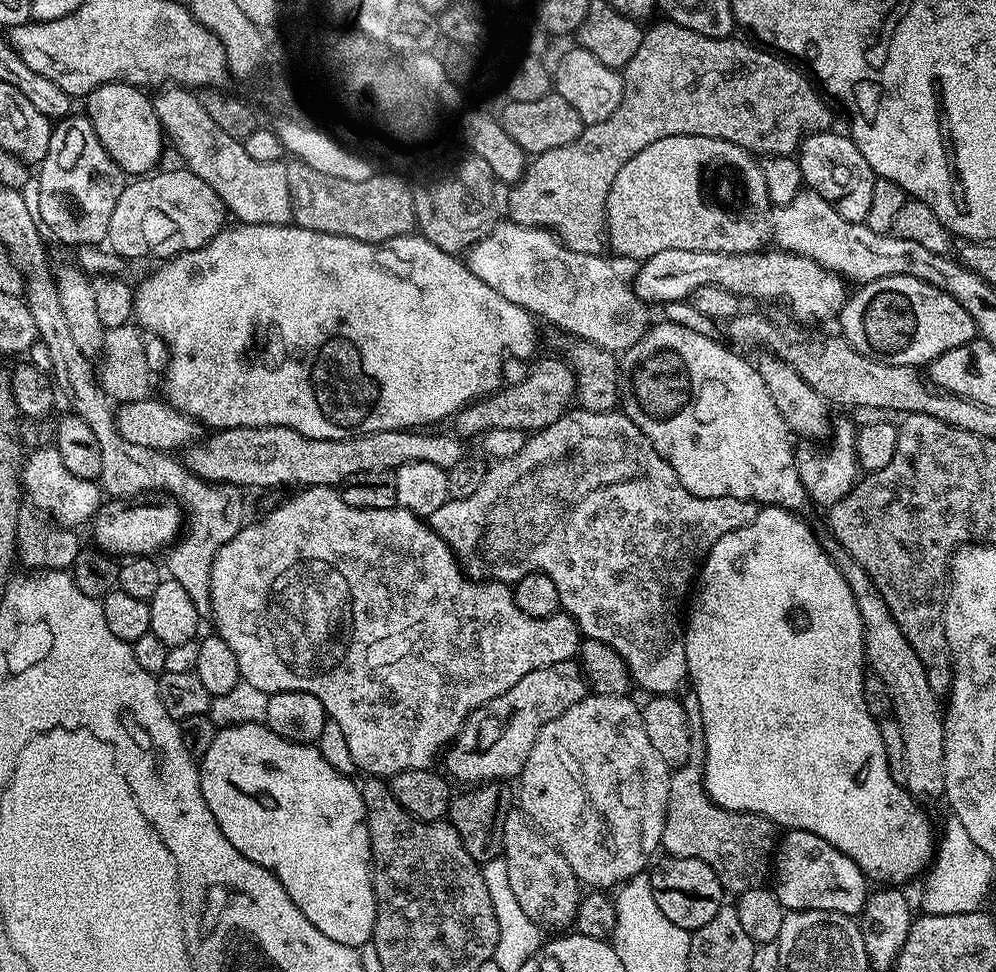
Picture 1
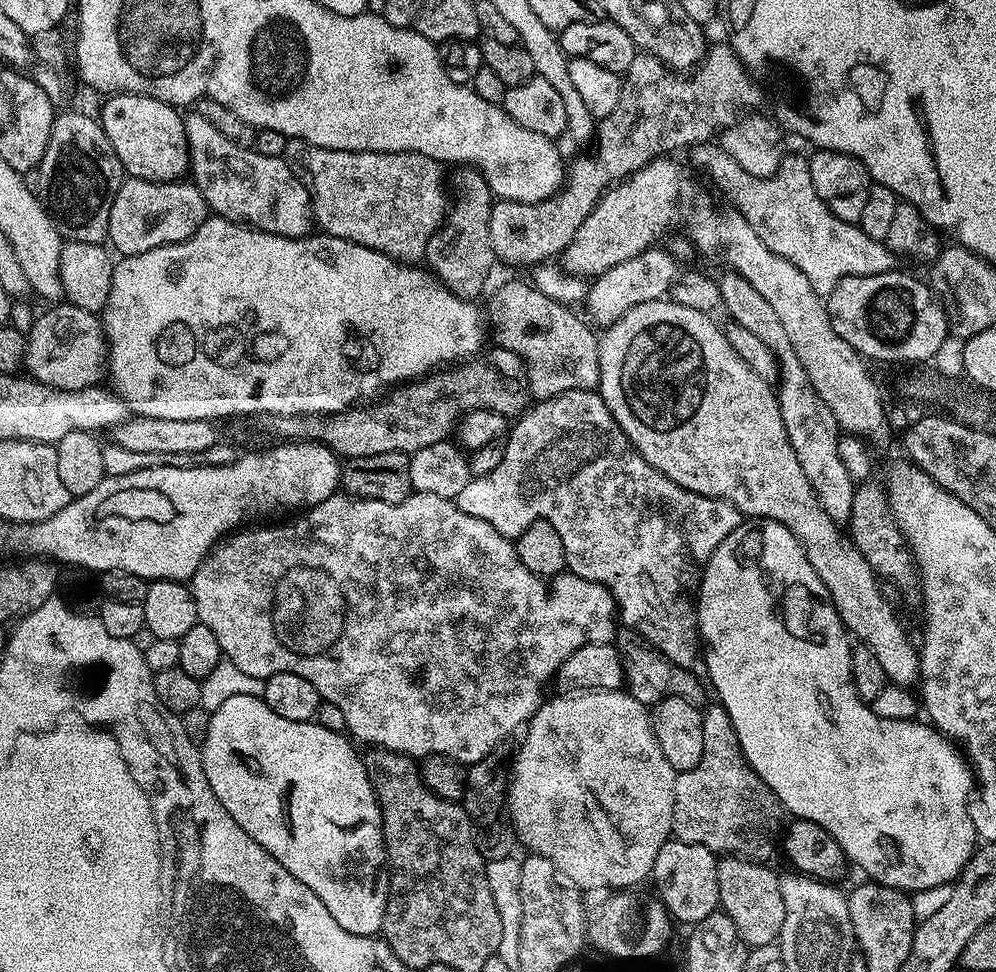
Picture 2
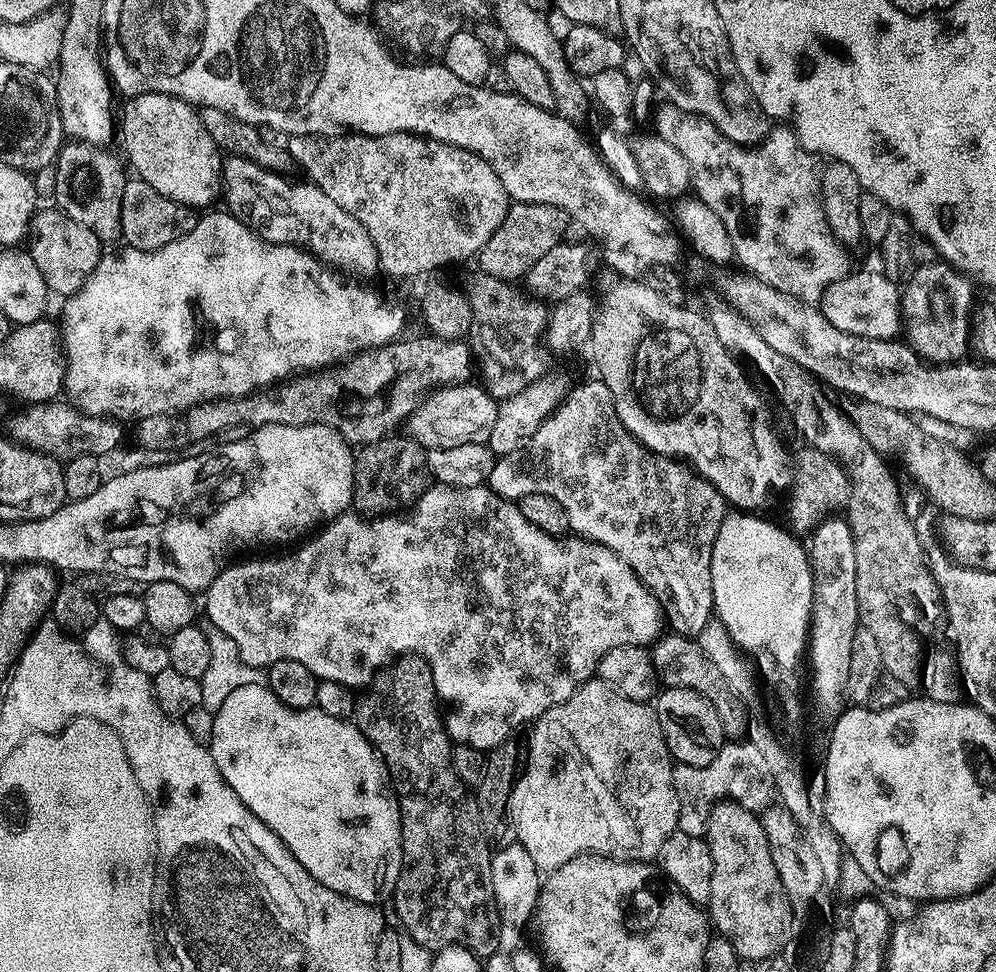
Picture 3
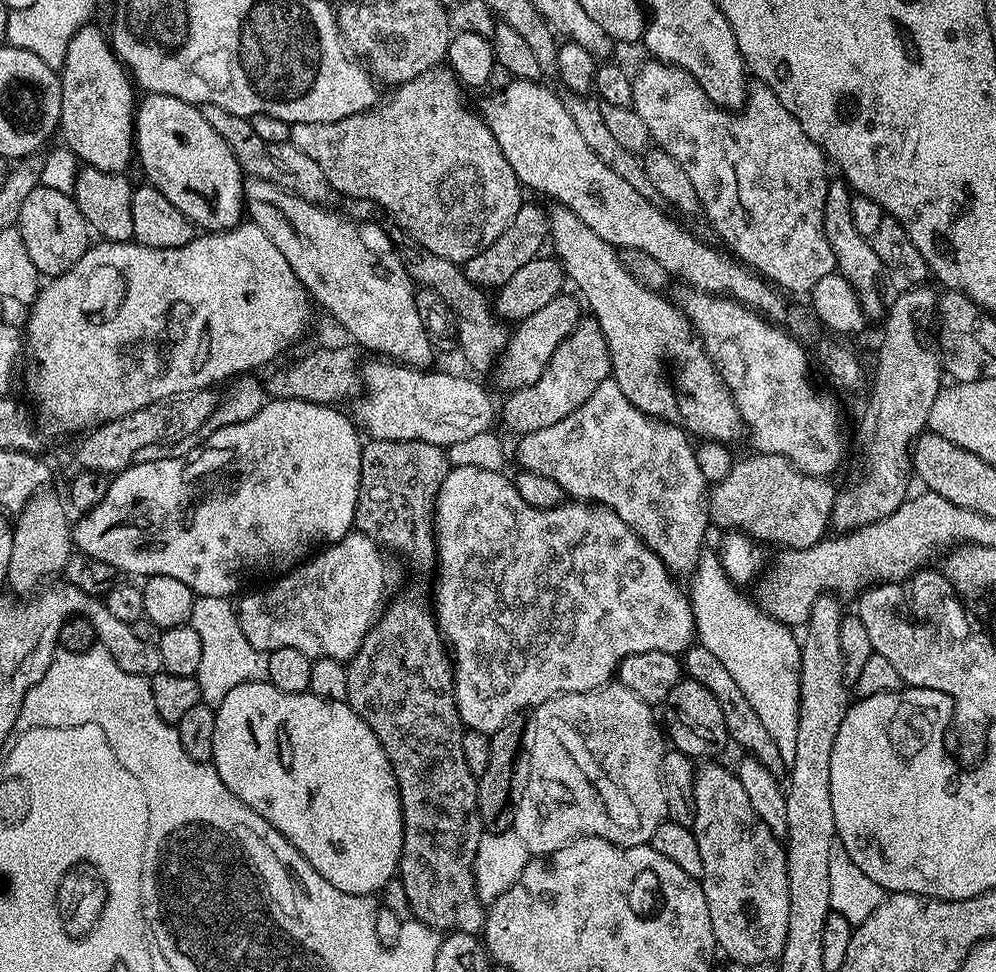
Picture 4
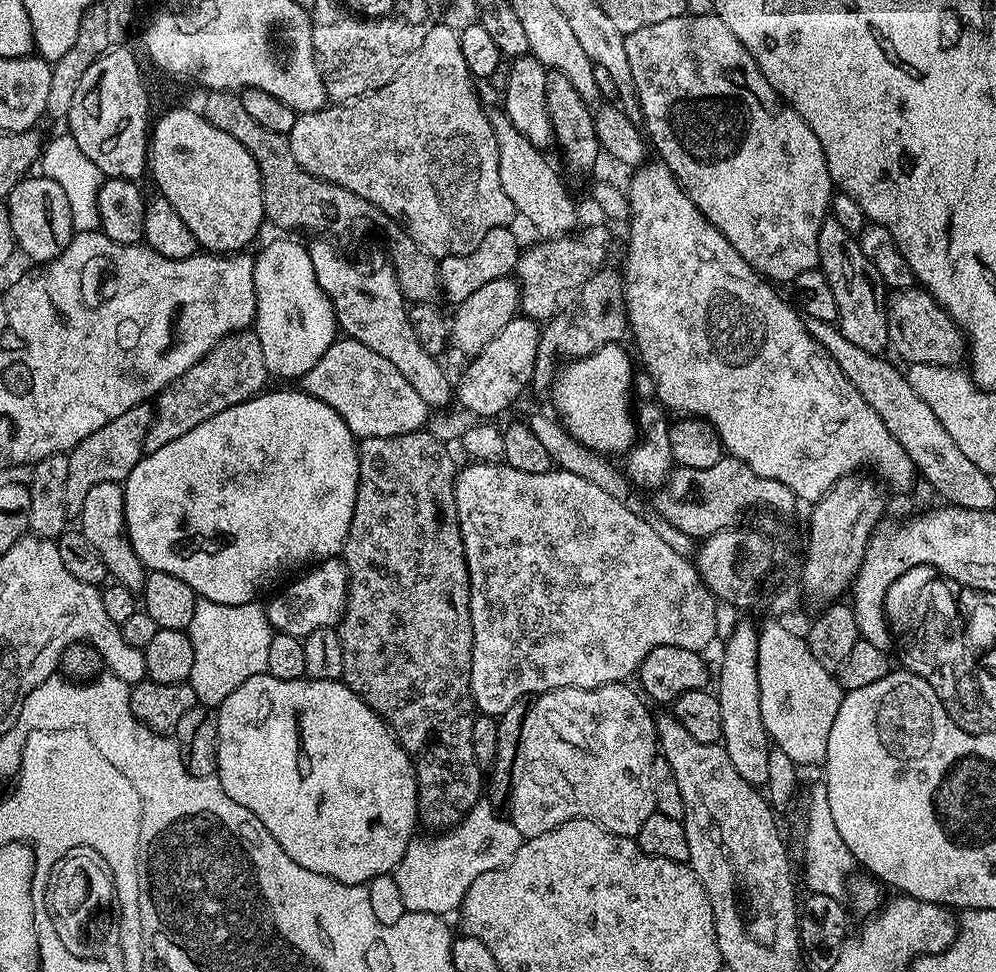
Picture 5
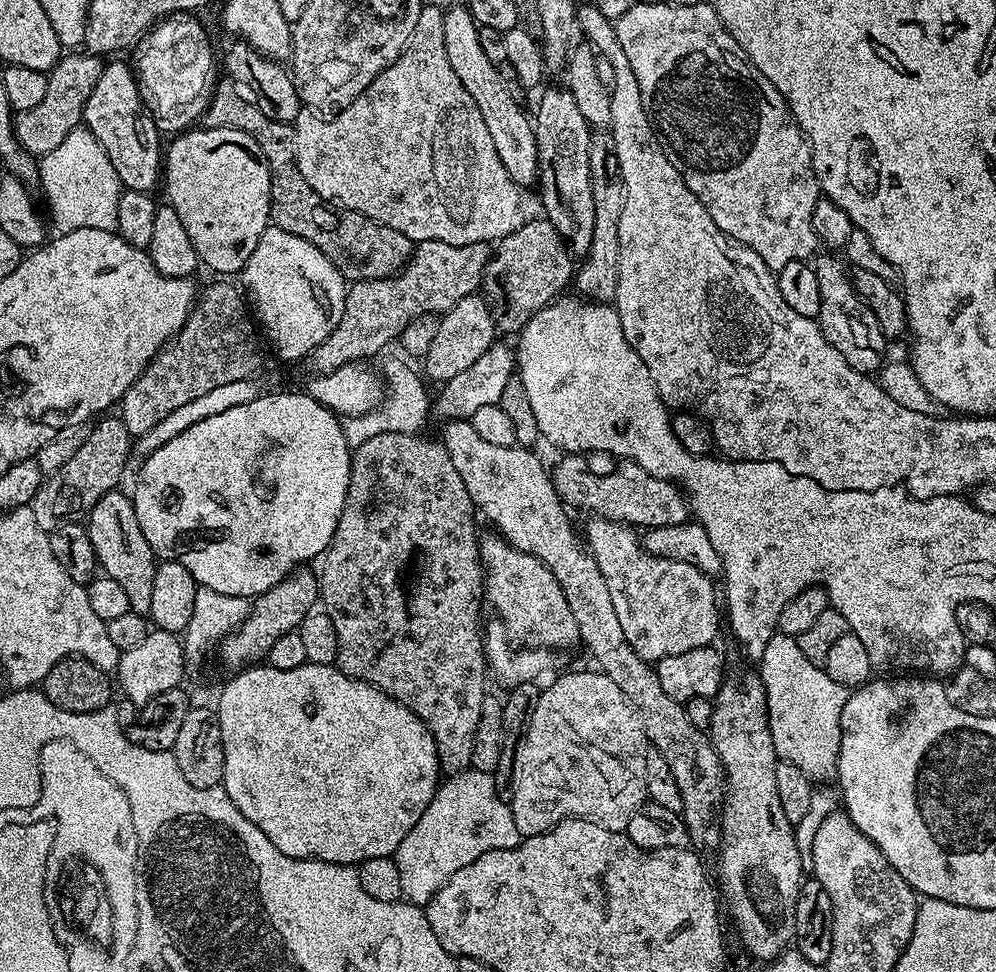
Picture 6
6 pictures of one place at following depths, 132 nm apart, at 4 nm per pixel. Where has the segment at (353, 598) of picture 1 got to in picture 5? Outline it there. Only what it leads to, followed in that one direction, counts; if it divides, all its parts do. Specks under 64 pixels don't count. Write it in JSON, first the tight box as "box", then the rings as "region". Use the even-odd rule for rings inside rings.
{"box":[267,462,718,718],"region":[[[468,462],[468,465],[465,468],[463,465],[456,474],[456,517],[460,523],[460,537],[464,547],[464,557],[468,567],[468,581],[470,582],[470,622],[472,623],[472,633],[474,634],[470,686],[472,687],[472,697],[476,703],[477,713],[499,718],[510,706],[514,706],[514,702],[535,697],[542,692],[553,692],[559,688],[601,688],[607,684],[618,684],[627,681],[629,679],[627,676],[635,677],[640,671],[640,663],[644,661],[646,654],[650,654],[650,650],[654,650],[658,646],[682,646],[682,650],[694,650],[695,652],[703,653],[705,651],[704,648],[711,646],[712,639],[717,639],[716,606],[718,601],[704,584],[704,579],[700,577],[700,572],[696,568],[695,563],[689,557],[678,554],[678,550],[673,550],[670,546],[666,546],[666,542],[662,542],[662,538],[658,538],[658,534],[654,534],[654,530],[644,521],[643,516],[634,514],[634,510],[630,510],[627,504],[618,502],[610,494],[606,494],[601,487],[594,486],[594,482],[586,481],[586,479],[580,478],[575,474],[561,470],[553,470],[546,474],[522,474],[522,470],[514,470],[514,466],[503,462],[494,464]],[[343,559],[322,560],[312,567],[307,569],[309,572],[305,576],[298,577],[281,596],[267,602],[268,620],[276,632],[303,638],[314,634],[314,630],[319,628],[336,628],[344,616],[344,607],[348,601],[348,569],[344,567]]]}

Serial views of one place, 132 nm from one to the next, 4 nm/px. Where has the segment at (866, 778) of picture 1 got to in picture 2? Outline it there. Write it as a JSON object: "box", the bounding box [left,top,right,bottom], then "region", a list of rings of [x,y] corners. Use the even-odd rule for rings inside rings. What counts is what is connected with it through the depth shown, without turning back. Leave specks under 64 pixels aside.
{"box":[696,518,978,894],"region":[[[748,518],[744,523],[739,524],[733,532],[726,534],[726,538],[722,538],[722,542],[714,550],[714,554],[708,560],[708,565],[704,568],[704,577],[700,580],[700,591],[696,598],[696,627],[700,629],[700,642],[702,645],[702,664],[704,660],[704,668],[708,671],[708,680],[712,683],[712,688],[716,691],[715,699],[723,706],[726,714],[730,716],[730,722],[734,728],[734,734],[740,743],[740,752],[744,755],[744,760],[748,763],[748,767],[756,773],[758,778],[762,778],[766,782],[766,786],[775,796],[778,797],[784,806],[785,813],[791,814],[793,817],[801,820],[809,820],[810,822],[818,822],[818,826],[822,826],[822,830],[826,830],[826,834],[830,834],[830,838],[834,838],[834,842],[838,842],[838,846],[842,846],[845,857],[849,861],[852,860],[865,872],[869,881],[885,884],[891,888],[898,888],[902,892],[909,894],[913,892],[921,892],[922,890],[930,890],[937,888],[943,884],[951,885],[959,876],[960,871],[967,866],[968,860],[972,857],[973,852],[978,847],[978,837],[976,828],[972,825],[972,814],[970,811],[970,799],[968,795],[974,792],[974,774],[966,763],[965,757],[962,755],[961,749],[957,747],[948,737],[943,736],[941,732],[931,723],[923,722],[919,719],[914,720],[891,720],[890,718],[878,718],[878,714],[872,712],[871,707],[865,701],[858,698],[856,687],[852,681],[852,669],[846,666],[840,660],[812,660],[812,640],[840,640],[846,636],[844,623],[840,621],[840,616],[836,612],[836,607],[832,604],[826,586],[822,582],[822,578],[818,578],[818,574],[814,574],[814,566],[810,566],[810,562],[806,558],[806,554],[802,550],[802,546],[798,542],[798,538],[794,538],[794,534],[790,534],[790,530],[786,530],[786,526],[782,526],[773,520],[763,518]]]}

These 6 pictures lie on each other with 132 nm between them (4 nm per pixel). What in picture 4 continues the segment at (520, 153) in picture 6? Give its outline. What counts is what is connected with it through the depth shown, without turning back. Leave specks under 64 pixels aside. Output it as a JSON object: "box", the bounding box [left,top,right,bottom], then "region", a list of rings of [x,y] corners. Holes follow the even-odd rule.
{"box":[547,206,745,445],"region":[[[552,206],[547,209],[548,213],[548,234],[550,237],[550,248],[554,253],[555,259],[560,261],[564,268],[564,275],[569,281],[572,280],[580,287],[579,295],[582,297],[583,303],[590,311],[591,319],[598,322],[598,326],[602,330],[602,334],[606,338],[606,346],[610,350],[610,362],[612,363],[611,379],[618,382],[618,386],[622,386],[622,394],[626,394],[626,398],[630,398],[630,402],[634,402],[634,406],[638,406],[638,410],[642,410],[648,416],[655,416],[658,420],[666,420],[670,424],[677,424],[688,433],[689,437],[699,438],[701,441],[716,440],[718,443],[731,445],[731,440],[736,440],[745,431],[743,420],[738,414],[738,406],[734,402],[734,398],[728,393],[728,387],[724,385],[724,381],[720,378],[720,373],[712,364],[708,351],[704,349],[704,344],[700,341],[700,337],[696,335],[692,323],[688,321],[688,317],[683,315],[679,307],[676,308],[668,300],[663,300],[659,291],[642,286],[637,280],[628,273],[628,268],[624,265],[621,253],[612,245],[608,244],[602,238],[598,238],[598,234],[594,234],[594,230],[590,230],[590,226],[586,226],[586,222],[582,222],[582,218],[578,218],[578,214],[574,214],[574,210],[563,206]]]}

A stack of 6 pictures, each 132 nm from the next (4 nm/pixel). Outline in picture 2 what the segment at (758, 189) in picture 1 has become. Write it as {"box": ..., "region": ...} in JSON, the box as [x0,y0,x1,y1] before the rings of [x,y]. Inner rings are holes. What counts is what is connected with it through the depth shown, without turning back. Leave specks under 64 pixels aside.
{"box":[562,158,684,278],"region":[[[672,158],[651,160],[644,168],[624,177],[622,182],[613,183],[601,195],[594,210],[590,210],[586,222],[578,226],[578,234],[562,253],[564,271],[581,278],[595,278],[618,266],[618,262],[642,254],[664,235],[667,237],[668,227],[676,220],[683,184],[684,172]]]}

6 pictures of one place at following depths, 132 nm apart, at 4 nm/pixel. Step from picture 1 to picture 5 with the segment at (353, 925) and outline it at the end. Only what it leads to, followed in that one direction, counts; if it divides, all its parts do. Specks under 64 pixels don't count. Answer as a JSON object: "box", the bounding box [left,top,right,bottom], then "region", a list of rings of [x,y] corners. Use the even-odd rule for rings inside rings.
{"box":[216,674,418,886],"region":[[[267,674],[250,677],[246,682],[242,682],[237,689],[229,697],[226,697],[218,707],[216,714],[218,718],[218,762],[216,763],[216,772],[222,790],[226,790],[226,794],[230,794],[230,798],[234,798],[234,802],[238,802],[238,806],[246,806],[246,810],[250,810],[250,814],[254,814],[258,818],[258,822],[262,822],[262,826],[266,826],[266,830],[270,830],[270,834],[274,834],[274,842],[278,842],[278,846],[282,846],[282,850],[286,850],[286,854],[290,854],[290,858],[294,858],[294,862],[298,862],[298,866],[306,866],[306,870],[314,870],[314,874],[326,874],[330,878],[334,878],[343,884],[362,884],[367,886],[371,880],[379,876],[387,876],[395,873],[398,862],[402,862],[402,854],[406,854],[406,846],[417,835],[418,829],[418,790],[416,789],[416,771],[412,765],[412,758],[408,751],[397,742],[395,734],[389,728],[388,723],[377,714],[370,706],[366,706],[366,702],[362,702],[362,698],[358,698],[358,694],[354,694],[354,690],[350,690],[343,679],[339,680],[313,680],[305,678],[303,680],[287,680],[286,678],[274,678]]]}

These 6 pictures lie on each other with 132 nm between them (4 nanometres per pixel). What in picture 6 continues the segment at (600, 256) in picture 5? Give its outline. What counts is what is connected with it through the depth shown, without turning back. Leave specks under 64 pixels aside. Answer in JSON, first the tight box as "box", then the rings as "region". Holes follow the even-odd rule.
{"box":[482,218,574,334],"region":[[[528,218],[514,234],[506,234],[506,238],[495,245],[484,271],[482,295],[497,329],[501,333],[519,334],[526,322],[557,299],[573,280],[574,260],[558,230],[546,219]]]}

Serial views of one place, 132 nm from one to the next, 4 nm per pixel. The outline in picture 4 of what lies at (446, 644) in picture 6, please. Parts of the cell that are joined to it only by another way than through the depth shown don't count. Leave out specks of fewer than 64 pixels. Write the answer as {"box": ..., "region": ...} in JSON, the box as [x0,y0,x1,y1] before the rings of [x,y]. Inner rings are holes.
{"box":[347,439,486,934],"region":[[[369,439],[361,447],[360,457],[362,466],[356,499],[355,531],[365,532],[374,543],[385,550],[393,548],[394,551],[401,552],[414,571],[431,573],[437,567],[436,499],[450,467],[447,451],[441,445],[430,442]],[[400,596],[380,613],[376,625],[352,659],[347,661],[347,704],[374,730],[400,787],[400,805],[404,815],[404,841],[398,879],[406,890],[412,916],[441,934],[450,932],[483,933],[486,906],[476,893],[474,858],[482,835],[478,812],[478,777],[466,766],[462,755],[465,727],[456,705],[454,661],[440,634],[433,609],[412,596]]]}

